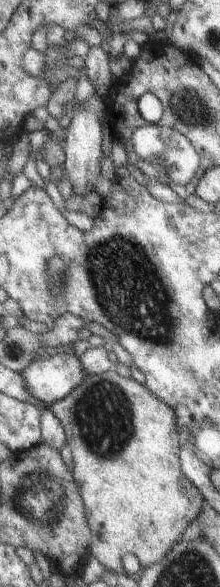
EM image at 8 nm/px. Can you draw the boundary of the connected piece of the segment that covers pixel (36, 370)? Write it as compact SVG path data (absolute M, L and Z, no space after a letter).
M54 352L47 358L30 362L18 372L31 396L42 404L59 400L77 388L87 376L74 353Z

